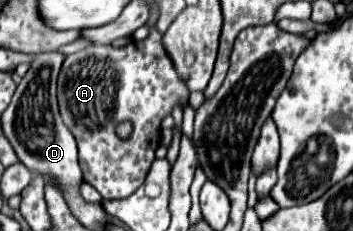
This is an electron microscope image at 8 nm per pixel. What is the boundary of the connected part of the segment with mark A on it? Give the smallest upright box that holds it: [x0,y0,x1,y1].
[58,27,188,199]

